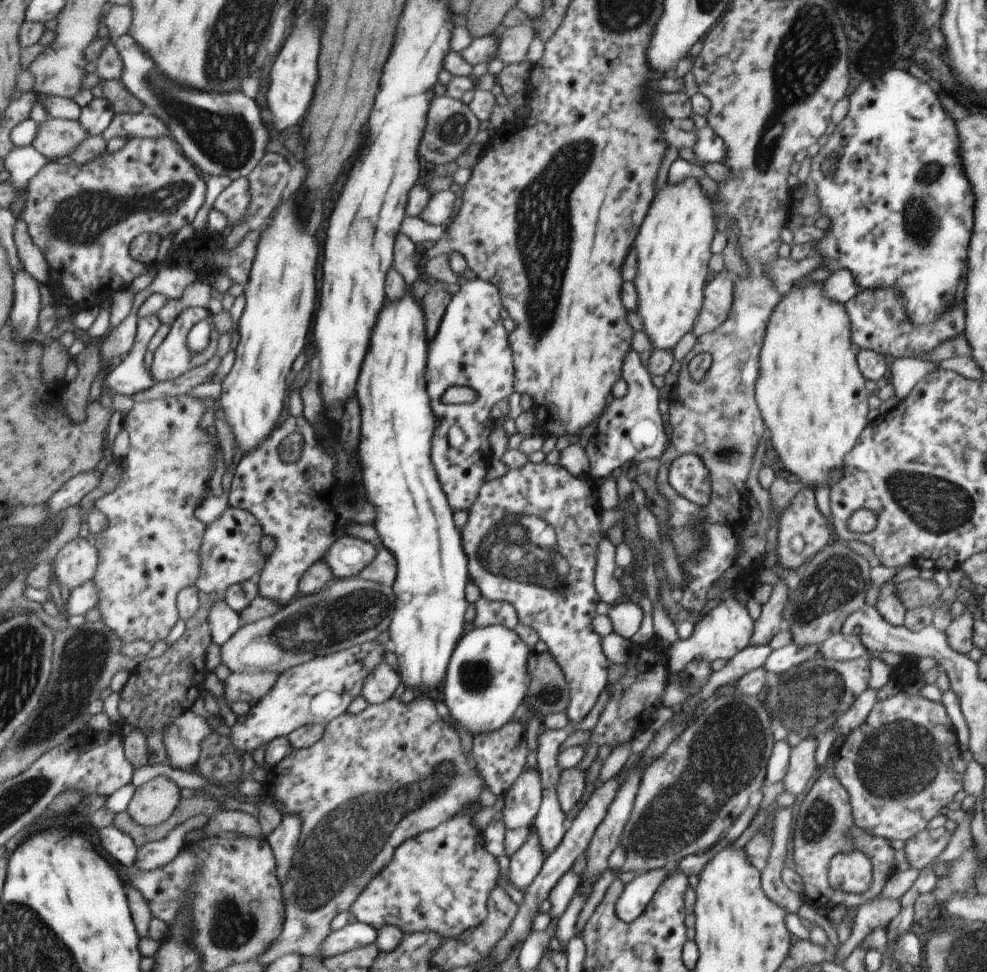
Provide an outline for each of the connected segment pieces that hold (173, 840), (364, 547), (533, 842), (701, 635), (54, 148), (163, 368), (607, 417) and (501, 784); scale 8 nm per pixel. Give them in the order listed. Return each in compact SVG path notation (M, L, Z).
M205 815L194 816L194 818L190 818L190 820L181 824L178 830L174 830L164 842L154 841L140 847L136 865L147 871L168 866L168 862L176 860L178 854L182 852L186 836L190 834L190 831L204 826L207 822L208 817Z
M346 536L333 546L325 562L330 563L337 579L358 577L377 552L369 541Z
M537 831L526 837L524 844L509 857L510 880L517 888L528 888L545 866L545 854Z
M725 590L720 596L720 604L708 611L694 627L692 635L688 639L680 639L671 645L668 650L669 669L676 675L683 672L690 661L730 660L738 652L744 650L753 638L755 628L746 604L738 598L734 598L734 590Z
M49 118L41 124L35 147L41 150L50 161L72 156L88 138L91 132L82 121Z
M192 307L189 309L184 309L184 312L176 318L172 324L172 330L168 335L168 338L159 346L159 349L156 348L154 351L153 363L151 364L151 372L155 376L157 381L169 381L176 380L184 374L189 373L191 370L197 369L202 365L205 365L207 362L213 360L218 354L218 346L220 346L220 338L222 334L218 330L214 329L212 342L210 346L199 355L195 355L188 348L188 335L190 331L202 321L208 320L212 316L209 309L206 307Z
M631 351L624 360L622 378L627 382L628 392L621 399L614 399L606 408L606 414L600 418L596 426L592 443L585 447L589 458L589 475L603 477L612 474L615 468L628 460L636 462L646 459L660 459L667 450L669 440L662 425L662 417L658 409L660 390L654 387L650 374L640 361L640 355Z
M519 721L504 725L501 729L477 735L473 738L472 754L475 757L478 770L485 776L489 790L496 795L505 794L519 777L526 764L528 745L526 733Z

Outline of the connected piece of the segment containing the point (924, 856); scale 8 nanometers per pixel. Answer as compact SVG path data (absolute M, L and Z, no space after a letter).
M945 827L926 829L905 845L906 860L909 868L922 870L946 848L952 834Z

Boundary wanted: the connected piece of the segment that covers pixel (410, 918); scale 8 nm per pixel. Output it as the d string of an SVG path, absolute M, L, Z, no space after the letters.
M472 813L469 815L460 815L459 817L452 817L450 820L442 822L436 829L420 833L416 837L409 838L408 841L401 842L400 848L397 848L393 852L393 858L389 864L365 886L364 892L353 902L350 913L356 916L357 920L361 923L369 924L376 930L382 928L384 925L394 925L397 926L403 934L421 933L424 931L425 933L438 933L444 939L460 936L465 930L470 930L482 924L487 917L487 902L494 886L496 886L496 882L498 882L498 872L500 872L500 870L498 870L498 860L496 860L496 857L492 856L490 852L486 852L484 840L482 840L482 838L484 838L484 836L482 836L483 832L476 828L472 822L472 818L474 818L474 814Z

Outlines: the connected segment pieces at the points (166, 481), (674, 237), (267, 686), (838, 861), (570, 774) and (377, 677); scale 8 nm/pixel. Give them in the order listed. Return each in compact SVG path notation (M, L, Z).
M190 394L151 401L137 401L135 407L127 416L126 429L130 434L131 447L130 452L122 461L125 468L122 474L122 481L113 493L96 501L97 508L104 511L109 518L109 527L105 531L102 531L99 535L90 536L101 550L102 558L101 566L94 580L101 590L101 601L98 608L104 613L102 618L126 643L134 641L150 641L151 643L155 643L160 642L160 640L166 640L166 638L172 634L172 630L176 628L176 624L180 622L181 612L179 609L179 597L181 596L181 592L185 588L196 585L199 578L202 576L204 562L201 552L209 526L204 522L200 522L200 518L196 518L196 512L198 512L198 506L200 506L204 500L208 500L208 496L212 497L210 480L212 480L214 474L216 474L216 461L219 452L218 439L213 437L212 434L202 426L202 418L204 418L204 414L206 414L206 410L208 409L204 400Z
M685 178L682 182L670 184L666 182L654 198L654 210L650 210L650 218L646 218L646 226L642 226L642 234L638 234L638 276L634 280L638 290L638 316L644 323L645 333L656 349L670 350L687 332L696 326L701 314L702 300L705 300L706 276L708 276L708 260L712 260L710 242L716 232L712 202L702 192L698 179Z
M264 671L257 673L234 673L226 680L225 700L246 701L257 704L270 694L278 684L280 674L276 671Z
M852 847L852 853L839 854L829 866L829 882L847 893L865 893L874 880L870 860Z
M578 767L562 769L557 784L558 800L566 816L576 808L586 790L586 774Z
M384 660L365 680L360 696L364 697L370 705L377 705L393 697L398 684L400 684L399 674Z

